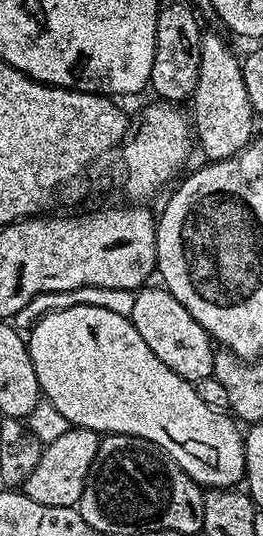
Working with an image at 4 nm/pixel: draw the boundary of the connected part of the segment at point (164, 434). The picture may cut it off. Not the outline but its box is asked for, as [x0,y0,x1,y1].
[26,308,245,490]

